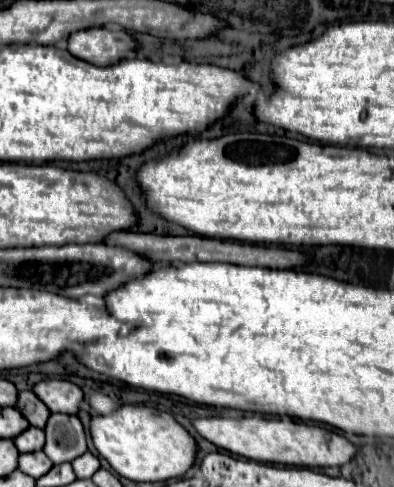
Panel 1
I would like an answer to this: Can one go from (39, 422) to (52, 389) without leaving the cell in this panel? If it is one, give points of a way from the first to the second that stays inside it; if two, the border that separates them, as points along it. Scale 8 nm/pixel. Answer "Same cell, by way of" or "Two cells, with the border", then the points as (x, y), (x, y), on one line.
Two cells, with the border (31, 390), (48, 407), (48, 410), (51, 413)

